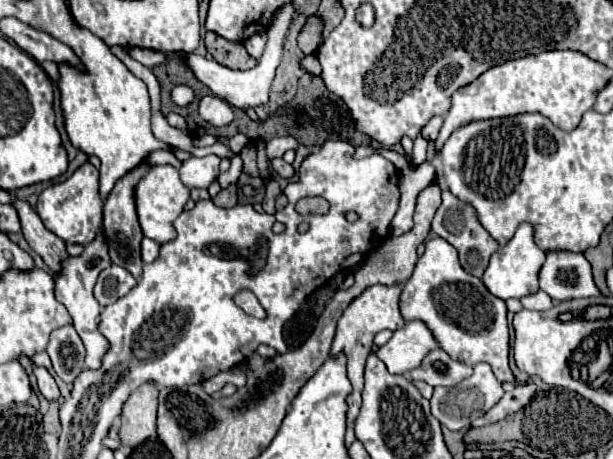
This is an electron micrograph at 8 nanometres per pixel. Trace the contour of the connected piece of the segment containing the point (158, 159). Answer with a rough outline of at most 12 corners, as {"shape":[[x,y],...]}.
{"shape":[[167,150],[147,156],[147,162],[157,164],[173,164],[175,168],[181,166],[175,154]]}

